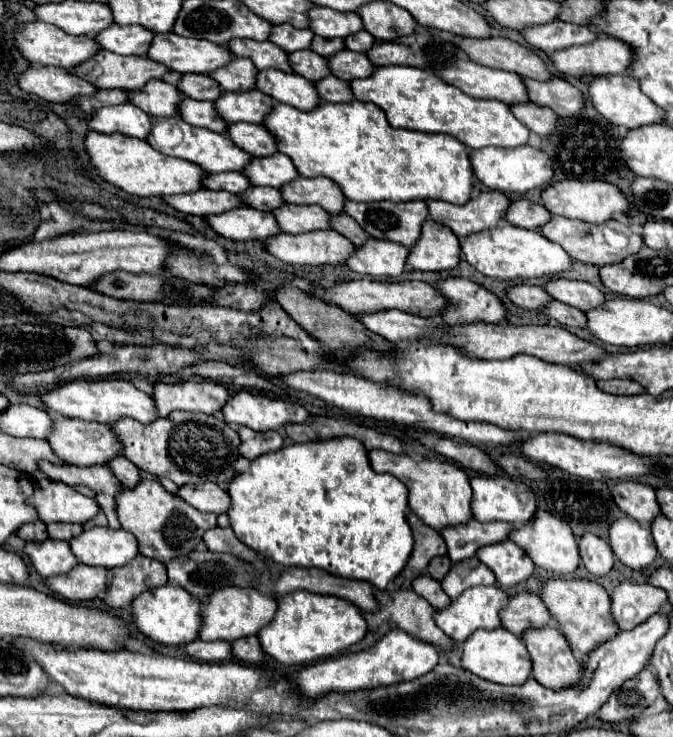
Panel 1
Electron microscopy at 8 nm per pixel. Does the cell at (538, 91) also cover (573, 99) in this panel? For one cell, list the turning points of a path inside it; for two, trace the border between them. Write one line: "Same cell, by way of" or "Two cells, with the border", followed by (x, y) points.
Same cell, by way of (558, 102)

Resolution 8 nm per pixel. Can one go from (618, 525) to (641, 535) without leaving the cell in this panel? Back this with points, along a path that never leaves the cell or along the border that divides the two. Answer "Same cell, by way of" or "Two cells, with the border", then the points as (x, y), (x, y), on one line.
Same cell, by way of (630, 530)

